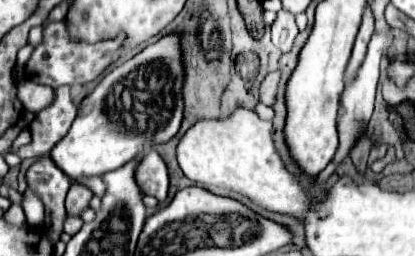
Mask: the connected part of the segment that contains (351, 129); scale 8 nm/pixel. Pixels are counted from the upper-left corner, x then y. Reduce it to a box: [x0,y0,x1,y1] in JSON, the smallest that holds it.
[333,28,393,162]

